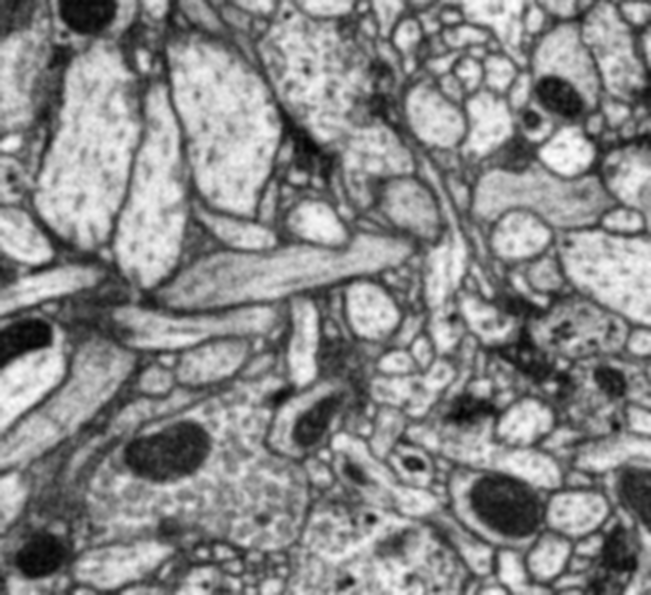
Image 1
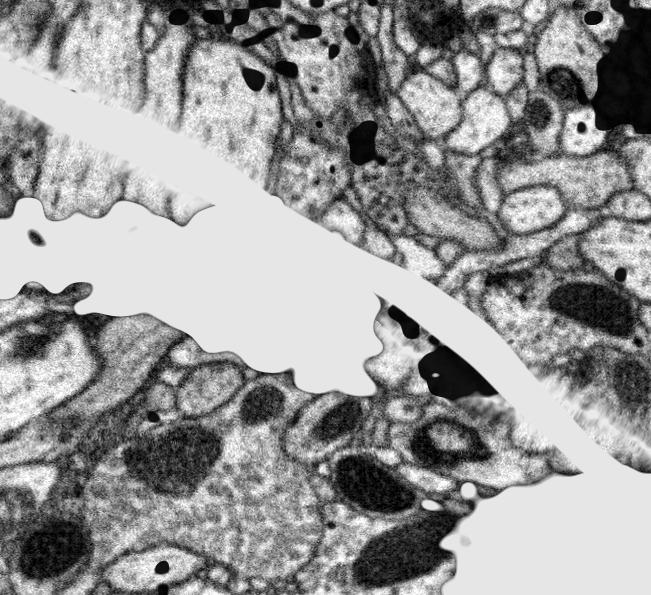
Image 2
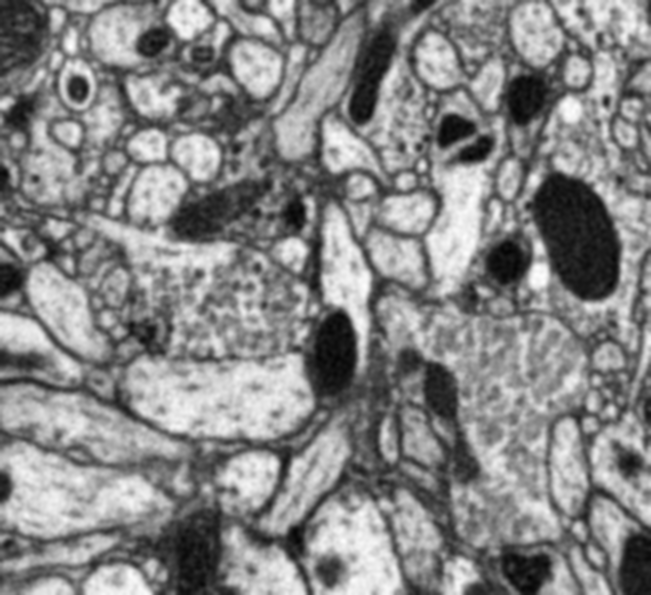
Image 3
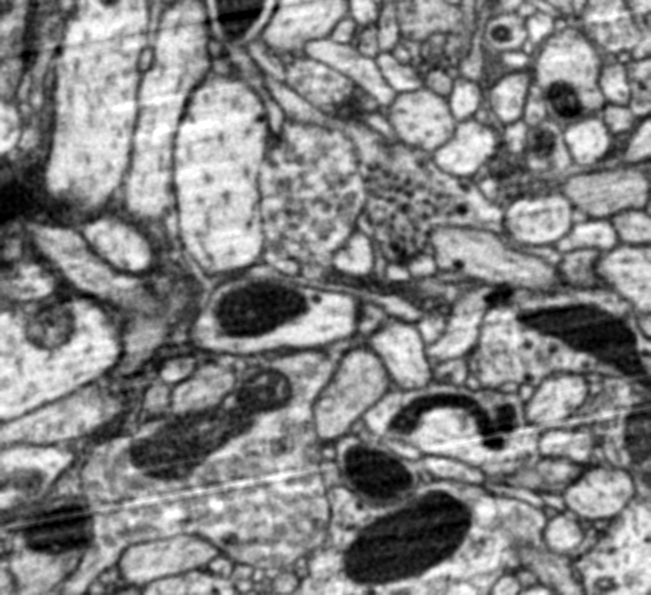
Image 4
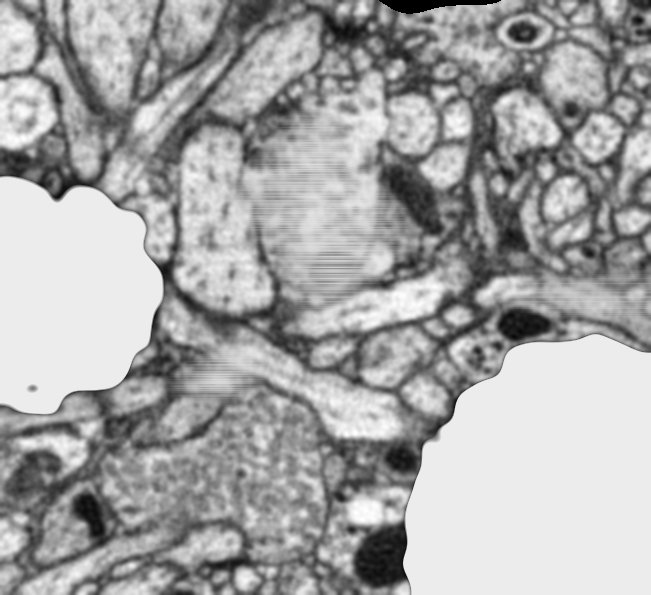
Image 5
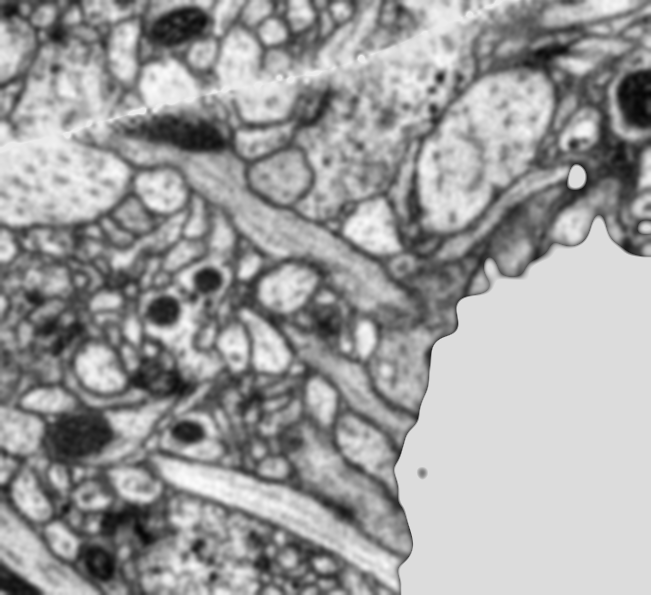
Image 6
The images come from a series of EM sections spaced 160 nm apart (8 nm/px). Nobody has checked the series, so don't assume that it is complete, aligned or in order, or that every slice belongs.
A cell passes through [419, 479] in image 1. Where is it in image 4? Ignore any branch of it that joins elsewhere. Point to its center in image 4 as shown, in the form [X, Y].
[431, 558]

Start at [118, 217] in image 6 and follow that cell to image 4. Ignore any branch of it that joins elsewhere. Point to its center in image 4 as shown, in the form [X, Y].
[578, 269]

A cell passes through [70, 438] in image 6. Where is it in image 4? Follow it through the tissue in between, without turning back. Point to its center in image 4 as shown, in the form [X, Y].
[554, 571]

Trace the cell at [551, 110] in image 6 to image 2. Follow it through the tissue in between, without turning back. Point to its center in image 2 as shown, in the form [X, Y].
[232, 113]

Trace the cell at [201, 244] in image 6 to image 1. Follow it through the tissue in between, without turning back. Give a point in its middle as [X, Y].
[571, 327]

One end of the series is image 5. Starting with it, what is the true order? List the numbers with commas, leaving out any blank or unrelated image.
5, 3, 4, 2, 1, 6

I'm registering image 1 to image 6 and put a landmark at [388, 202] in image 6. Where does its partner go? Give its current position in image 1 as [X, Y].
[290, 180]

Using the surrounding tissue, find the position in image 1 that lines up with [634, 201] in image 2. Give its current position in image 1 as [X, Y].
[631, 219]

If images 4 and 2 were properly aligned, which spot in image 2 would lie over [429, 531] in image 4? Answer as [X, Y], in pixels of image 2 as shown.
[432, 541]

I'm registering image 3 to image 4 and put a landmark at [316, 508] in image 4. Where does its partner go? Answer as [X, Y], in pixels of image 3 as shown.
[534, 325]

